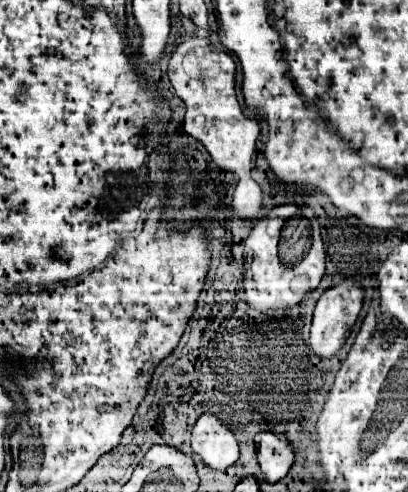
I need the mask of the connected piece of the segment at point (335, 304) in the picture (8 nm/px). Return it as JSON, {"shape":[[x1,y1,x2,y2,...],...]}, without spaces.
{"shape":[[338,284,328,288,314,308,314,320,310,328,310,350,318,358,332,358,346,342,360,310,362,310,362,286,360,284]]}

